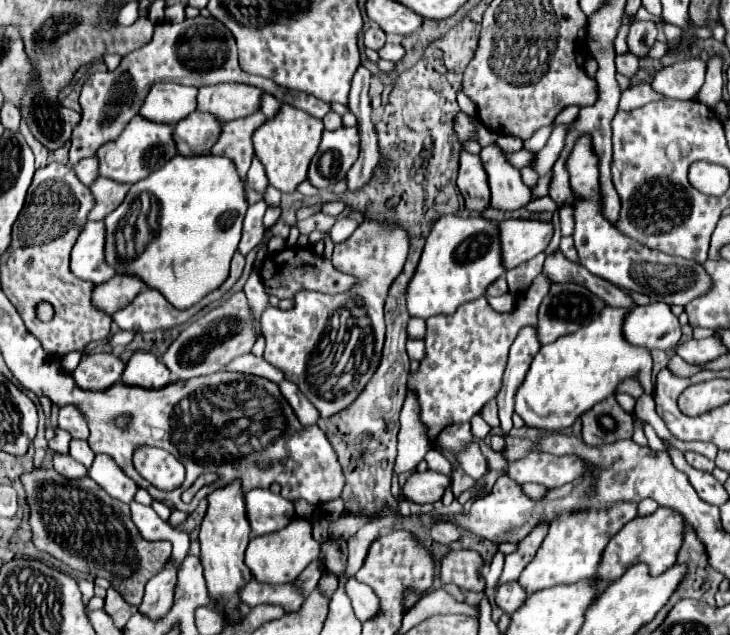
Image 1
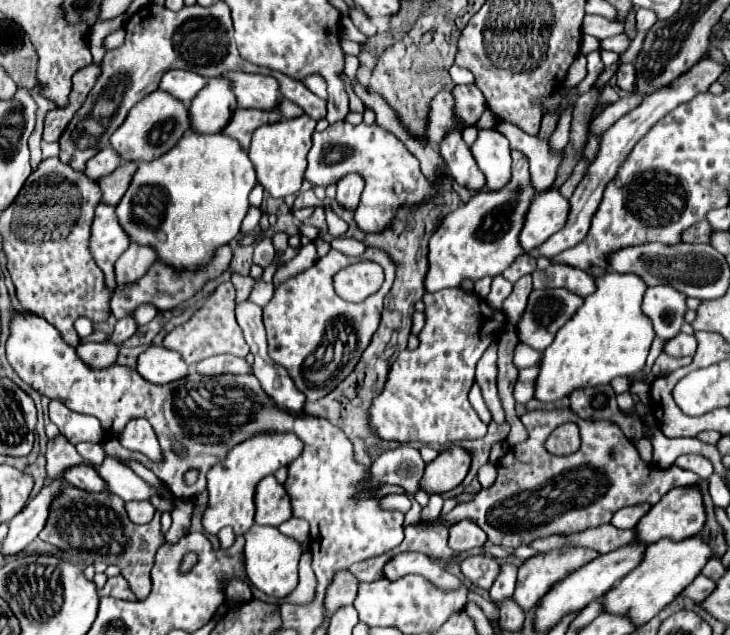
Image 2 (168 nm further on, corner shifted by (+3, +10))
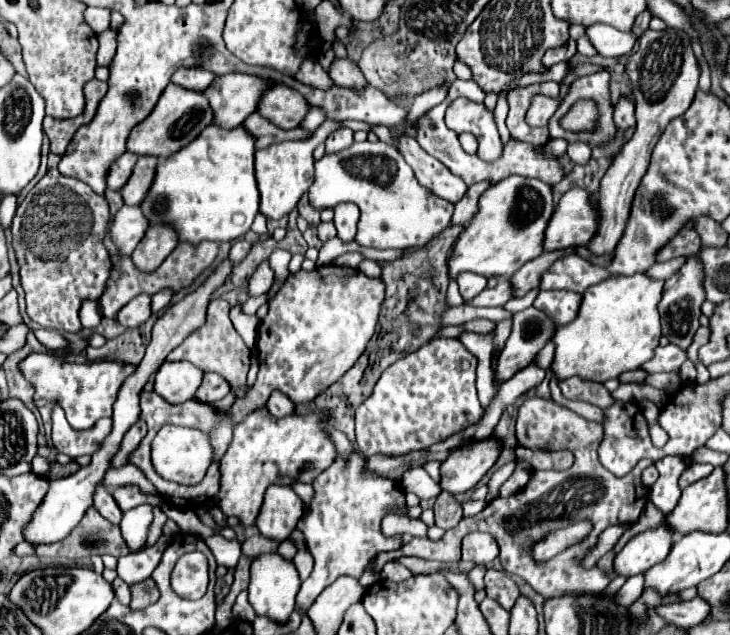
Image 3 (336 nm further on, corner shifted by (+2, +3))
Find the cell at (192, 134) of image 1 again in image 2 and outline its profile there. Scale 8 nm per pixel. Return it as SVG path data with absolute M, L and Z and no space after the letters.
M223 77L209 79L207 87L203 87L189 107L189 123L191 131L211 135L221 133L221 129L229 123L235 109L235 97L229 89L229 83Z

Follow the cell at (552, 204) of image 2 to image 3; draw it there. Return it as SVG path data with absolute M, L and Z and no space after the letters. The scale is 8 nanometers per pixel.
M572 188L568 190L560 204L554 210L554 216L550 218L550 224L546 228L546 240L544 240L544 250L562 250L570 246L586 246L594 234L598 232L598 204L590 200L590 192L584 188Z

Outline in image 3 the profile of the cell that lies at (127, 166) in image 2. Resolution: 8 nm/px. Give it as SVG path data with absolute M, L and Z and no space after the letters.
M142 156L138 160L126 188L122 188L122 198L128 206L138 206L144 202L154 180L156 164L158 164L158 156Z

